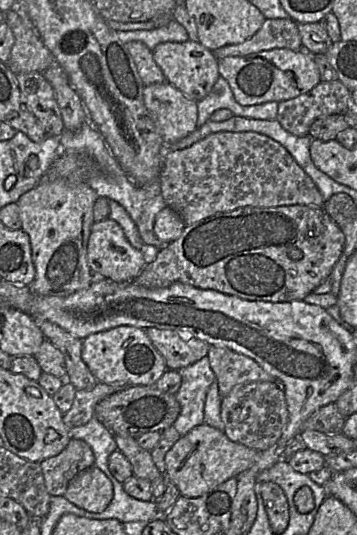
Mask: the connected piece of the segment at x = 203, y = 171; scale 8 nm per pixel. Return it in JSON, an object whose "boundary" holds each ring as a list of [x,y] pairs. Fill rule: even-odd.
{"boundary":[[[251,131],[212,133],[189,147],[169,150],[163,159],[159,186],[168,207],[174,209],[186,225],[242,207],[268,208],[297,204],[323,208],[324,204],[319,189],[292,155],[272,138]]]}

